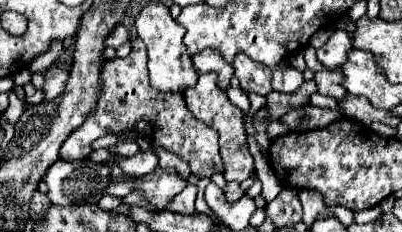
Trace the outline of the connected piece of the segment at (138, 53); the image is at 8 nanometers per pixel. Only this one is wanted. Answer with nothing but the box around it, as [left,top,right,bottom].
[60,37,224,179]

